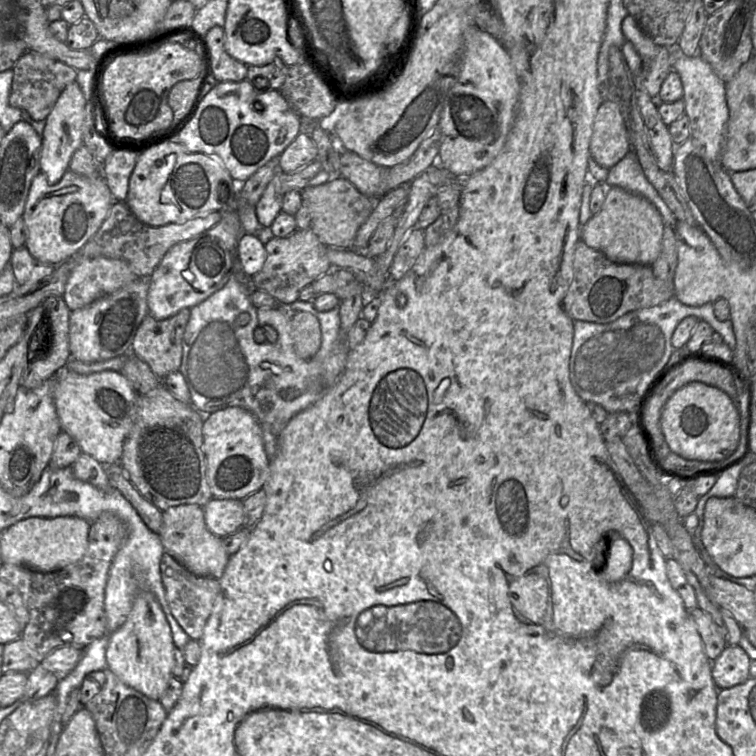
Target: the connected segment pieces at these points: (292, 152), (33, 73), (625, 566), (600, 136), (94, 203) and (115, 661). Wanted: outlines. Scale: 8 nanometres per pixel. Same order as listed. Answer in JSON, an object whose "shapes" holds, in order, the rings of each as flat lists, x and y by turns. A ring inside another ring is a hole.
{"shapes":[[[300,132,278,157,280,172,294,172,311,163,318,156,318,149,311,136]],[[27,51,23,54,12,70,13,79,9,104,26,111,35,121,46,120,62,91,77,78,77,70,74,68,34,51]],[[613,533,609,542,610,551,603,579,608,583,615,583,621,581,631,569,633,549,619,533]],[[612,100,602,102,593,123,591,157,609,170,631,149,629,130,621,106]],[[101,165,101,176,86,177,86,176,78,175,68,169,65,172,65,174,63,175,63,177,61,178,61,180,57,184,54,184,54,185,51,185,48,183,46,176,42,172,38,173,32,180,28,198,26,200,24,212,22,215,22,218,24,219,24,222,25,222,26,228,27,228,27,239,25,242,26,248,28,249,28,251,34,258,36,258,37,260,39,260,43,263,49,263,49,264,52,264,55,266,61,264,65,260,74,256,77,253,77,251,80,248,82,248,94,236,94,234,101,227,103,221,107,217,111,207,113,206,113,204,115,202,117,202,117,201,114,199,106,181,105,181,105,178,102,174,102,165]],[[149,591,139,592,134,599,131,612,126,621,115,632,107,633,107,635,109,639,106,651,107,668,128,686,150,699,159,700,169,680,173,677,175,644,165,613,154,594]]]}

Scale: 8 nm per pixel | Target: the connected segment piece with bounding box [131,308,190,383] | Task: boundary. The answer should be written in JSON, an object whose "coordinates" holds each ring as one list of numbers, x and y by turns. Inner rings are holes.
{"coordinates":[[187,308,164,320,156,320,148,314,134,336,131,353,143,360,162,383,168,374,179,371,183,353,182,340,189,316,190,309]]}

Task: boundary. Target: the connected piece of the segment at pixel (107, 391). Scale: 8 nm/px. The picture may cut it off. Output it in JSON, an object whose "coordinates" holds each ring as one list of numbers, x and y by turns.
{"coordinates":[[66,369,54,378,54,404,62,431,77,441,83,453,101,464,120,463,139,395,128,379,119,371,81,375]]}

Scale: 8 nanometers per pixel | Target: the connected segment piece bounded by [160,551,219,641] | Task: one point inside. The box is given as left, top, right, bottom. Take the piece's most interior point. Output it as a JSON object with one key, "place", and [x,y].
{"place":[190,598]}

